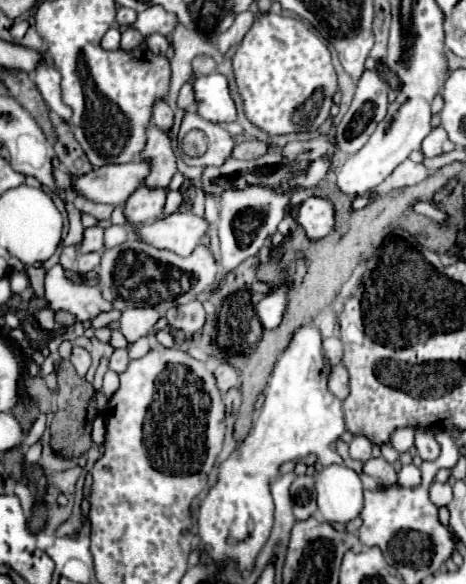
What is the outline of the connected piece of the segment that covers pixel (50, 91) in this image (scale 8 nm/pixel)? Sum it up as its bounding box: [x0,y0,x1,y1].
[35,63,71,123]

